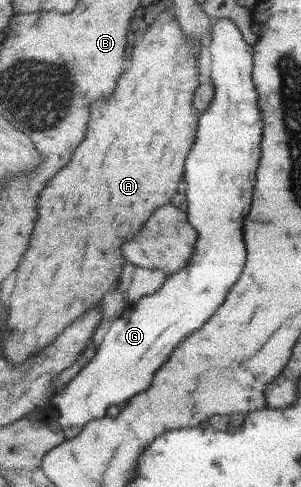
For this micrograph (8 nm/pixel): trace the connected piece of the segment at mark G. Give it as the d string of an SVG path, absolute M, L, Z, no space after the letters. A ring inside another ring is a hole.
M228 18L217 19L209 31L211 53L211 79L215 85L215 96L208 109L199 119L197 140L186 160L184 183L188 187L187 212L189 222L198 230L198 242L190 264L182 272L171 275L162 287L152 295L137 302L128 303L122 317L114 321L104 343L98 347L89 361L63 392L56 393L50 401L50 409L58 413L58 422L67 439L76 437L89 421L106 417L108 407L118 407L145 392L152 384L156 373L165 365L173 351L221 309L229 291L241 279L247 263L248 251L245 243L245 219L253 207L257 171L261 164L261 143L264 139L264 121L258 105L258 91L252 81L255 49L242 37L242 31Z

